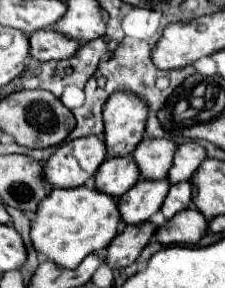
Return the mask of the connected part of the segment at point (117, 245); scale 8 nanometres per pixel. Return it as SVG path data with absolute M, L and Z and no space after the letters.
M143 221L139 225L125 225L125 229L109 245L105 263L111 269L123 269L135 263L135 259L141 255L143 247L149 243L155 231L157 227L151 221Z

